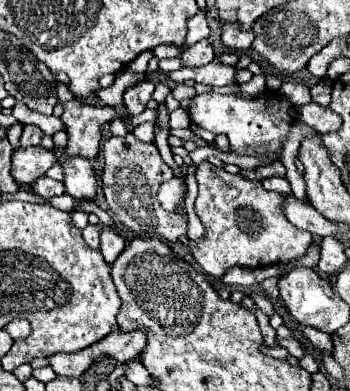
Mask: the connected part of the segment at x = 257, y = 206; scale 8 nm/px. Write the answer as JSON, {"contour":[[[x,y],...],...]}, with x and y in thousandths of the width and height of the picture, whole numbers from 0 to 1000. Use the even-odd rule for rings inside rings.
{"contour":[[[580,412],[557,437],[569,499],[557,540],[586,581],[586,606],[546,616],[546,647],[586,698],[631,708],[654,683],[763,683],[866,657],[894,601],[831,575],[809,545],[814,499],[763,488],[740,463],[706,463]]]}

